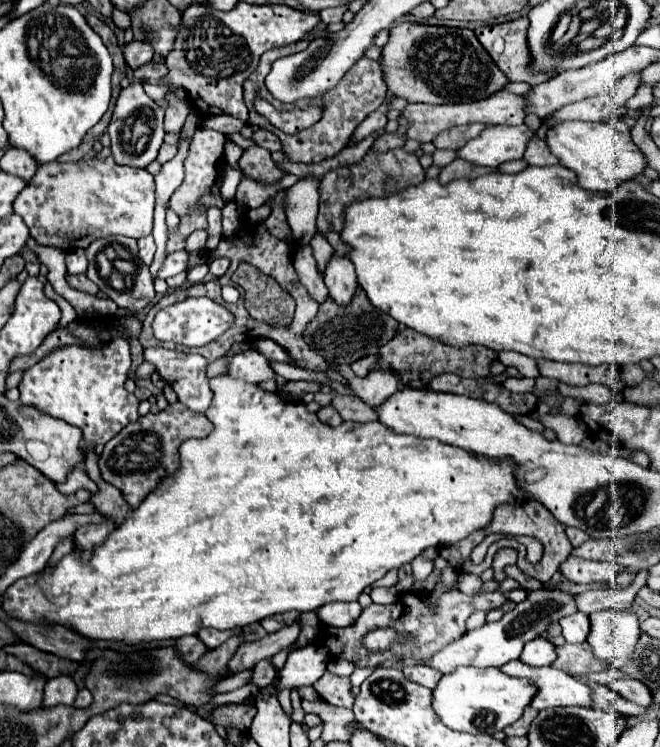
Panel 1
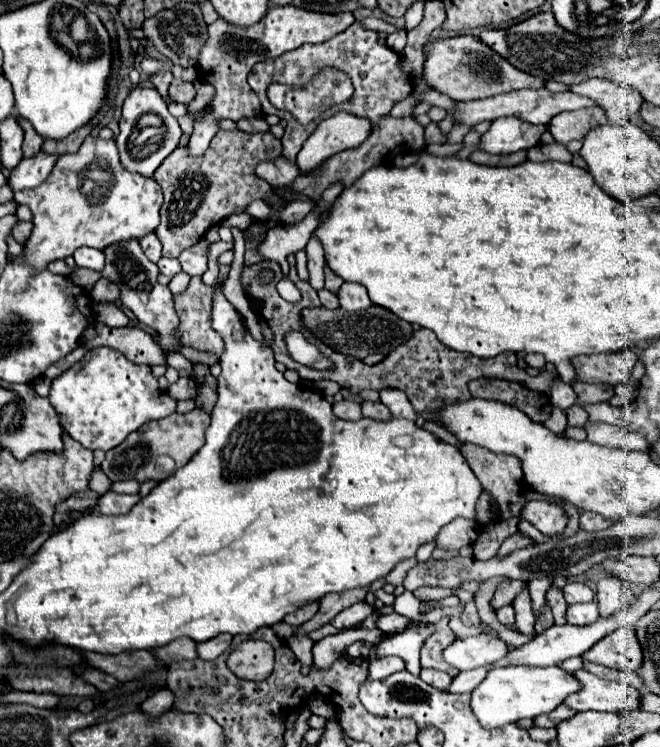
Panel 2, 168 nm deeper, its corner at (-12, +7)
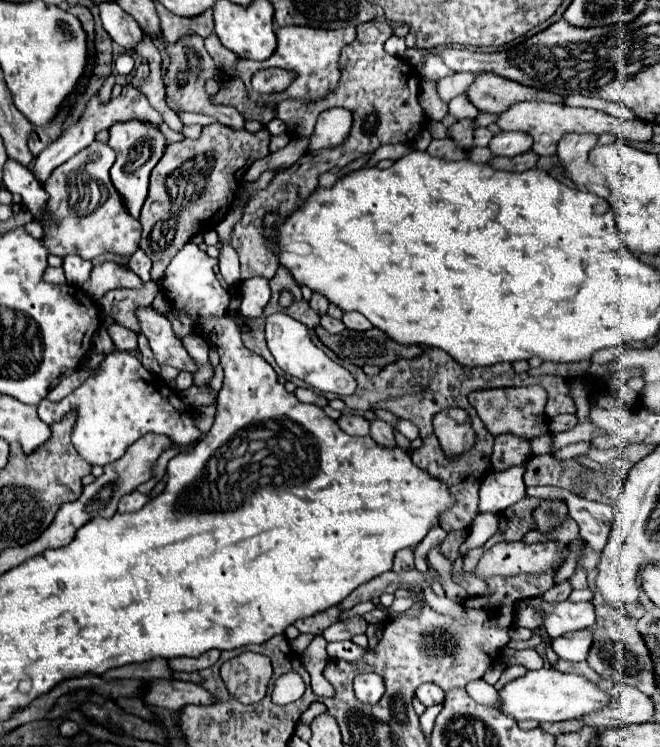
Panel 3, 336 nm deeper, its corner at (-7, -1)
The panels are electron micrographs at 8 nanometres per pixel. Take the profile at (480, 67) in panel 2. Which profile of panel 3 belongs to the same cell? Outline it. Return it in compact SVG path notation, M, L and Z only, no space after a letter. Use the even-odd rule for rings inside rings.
M477 72L473 84L465 90L465 96L475 108L479 108L481 112L491 112L491 114L503 112L507 106L519 100L561 102L561 96L553 92L523 86L493 72Z

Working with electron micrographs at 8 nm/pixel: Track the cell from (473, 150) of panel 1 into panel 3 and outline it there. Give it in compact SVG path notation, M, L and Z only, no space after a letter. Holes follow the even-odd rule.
M499 132L491 138L489 142L489 150L495 156L517 156L523 152L531 150L531 134L527 132Z

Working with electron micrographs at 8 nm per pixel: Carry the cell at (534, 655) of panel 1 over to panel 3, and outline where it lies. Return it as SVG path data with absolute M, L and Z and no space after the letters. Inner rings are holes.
M591 626L591 628L579 630L579 632L569 632L569 634L563 634L559 638L553 638L551 648L561 660L581 662L587 658L587 652L593 644L595 630L597 630L597 626Z

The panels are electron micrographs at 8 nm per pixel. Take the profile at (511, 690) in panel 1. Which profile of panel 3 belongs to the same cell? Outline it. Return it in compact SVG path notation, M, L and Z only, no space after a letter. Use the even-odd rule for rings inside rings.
M539 668L539 670L529 670L525 676L515 678L507 682L499 692L497 706L505 716L511 716L513 720L537 720L537 722L561 722L561 720L571 720L571 718L583 718L583 714L595 712L603 708L609 700L609 696L597 686L585 680L583 676L575 674L561 674L553 668Z

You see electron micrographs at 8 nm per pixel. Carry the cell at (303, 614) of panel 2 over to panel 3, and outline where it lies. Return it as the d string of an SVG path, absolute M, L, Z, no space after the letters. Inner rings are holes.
M337 606L335 608L329 608L329 610L323 610L323 612L317 612L313 616L307 616L303 620L297 620L293 626L299 630L299 632L311 632L311 634L321 634L327 626L335 624L339 618L339 610Z

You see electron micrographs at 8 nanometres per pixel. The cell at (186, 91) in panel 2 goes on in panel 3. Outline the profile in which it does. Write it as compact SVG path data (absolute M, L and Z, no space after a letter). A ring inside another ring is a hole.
M189 34L189 36L181 36L177 42L165 42L165 50L171 58L169 66L167 66L167 74L165 74L165 88L167 88L167 104L177 112L177 110L187 110L187 112L201 112L201 114L209 114L213 116L217 122L221 122L223 126L229 126L233 130L243 130L245 128L245 120L243 116L231 108L231 106L215 106L209 100L209 94L205 92L205 82L209 78L215 76L215 62L211 58L211 54L205 50L203 46L203 38L199 34Z

